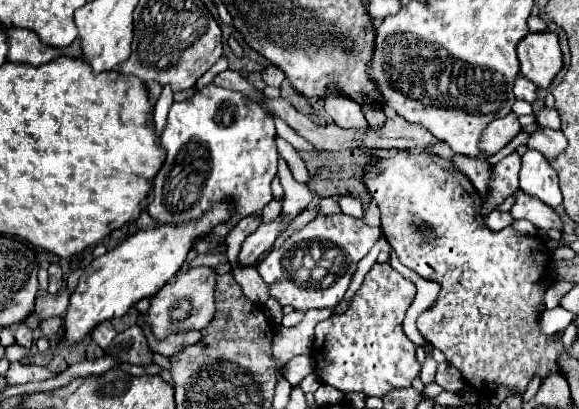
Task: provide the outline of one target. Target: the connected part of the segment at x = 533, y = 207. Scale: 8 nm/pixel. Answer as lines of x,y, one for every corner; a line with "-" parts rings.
523,190
515,192
515,198
517,198
517,202
515,202
515,206
511,208
511,216
513,216
515,220
519,220
519,218
529,220
535,228
545,230
545,232
551,230
551,228
563,230
563,222
561,222
559,214
557,214
553,208
545,206
545,204
543,204
541,200
537,200
537,198
527,196

